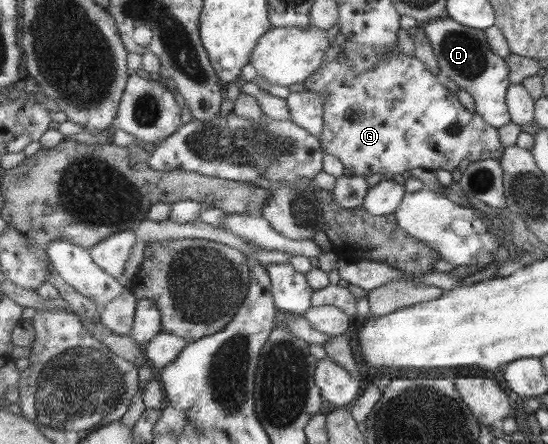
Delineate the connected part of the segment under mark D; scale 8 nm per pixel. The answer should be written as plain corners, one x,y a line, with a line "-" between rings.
441,17
419,26
429,40
438,70
456,83
459,89
469,93
474,101
475,113
495,129
507,125
511,120
505,102
510,84
507,81
507,63
491,51
482,30
471,29
451,18

